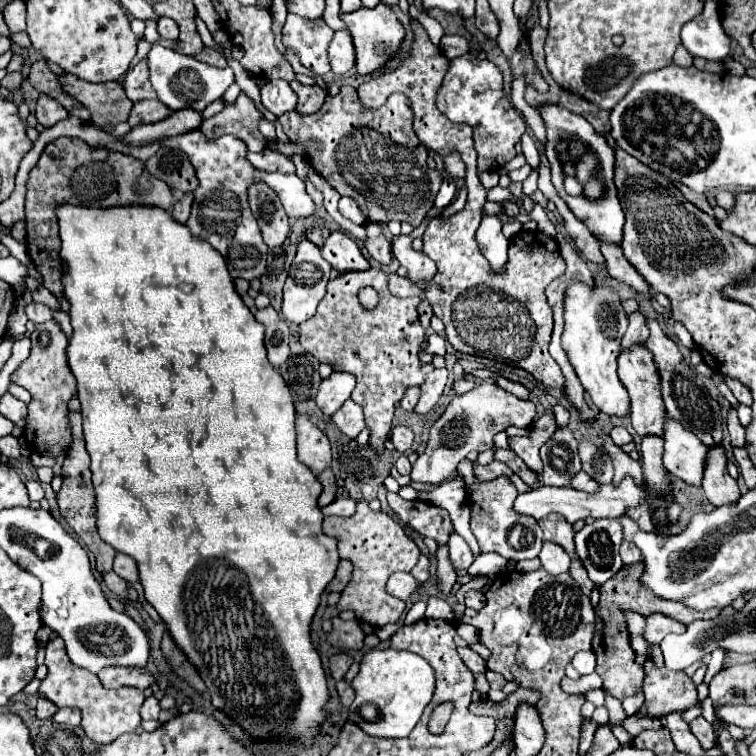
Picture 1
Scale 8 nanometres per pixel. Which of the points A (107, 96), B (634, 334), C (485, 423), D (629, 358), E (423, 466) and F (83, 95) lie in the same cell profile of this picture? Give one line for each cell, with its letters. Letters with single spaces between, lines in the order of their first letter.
A F
B
C E
D

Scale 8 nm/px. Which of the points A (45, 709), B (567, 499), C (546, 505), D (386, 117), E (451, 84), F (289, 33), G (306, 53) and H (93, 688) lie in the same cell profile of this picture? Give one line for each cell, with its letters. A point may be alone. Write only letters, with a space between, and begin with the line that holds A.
A
B C
D
E
F G
H

